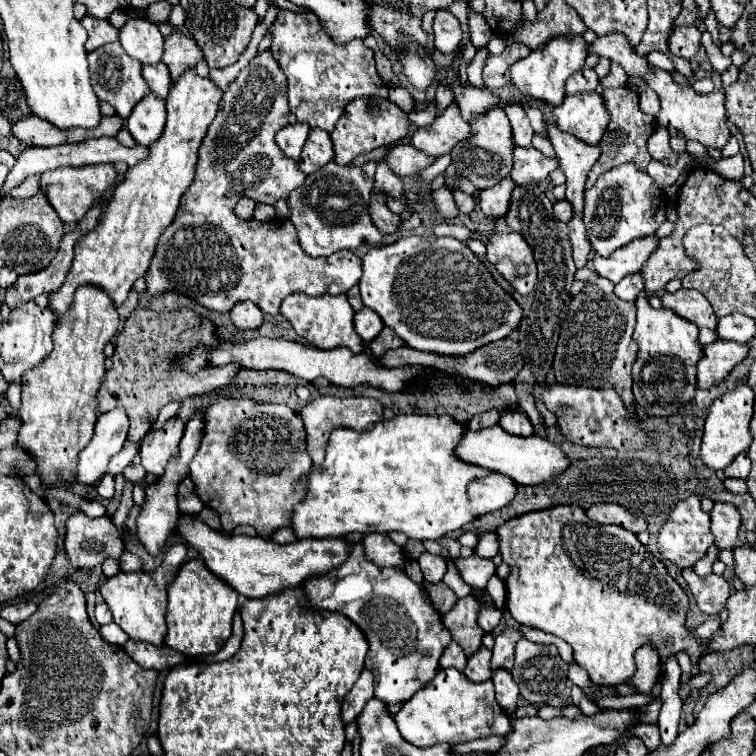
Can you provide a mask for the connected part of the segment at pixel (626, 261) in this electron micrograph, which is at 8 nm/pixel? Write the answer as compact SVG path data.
M645 236L645 240L633 240L633 244L627 244L625 248L619 248L613 252L613 256L593 258L593 266L599 276L611 280L613 284L619 284L627 274L639 272L651 252L657 250L659 238L657 236Z

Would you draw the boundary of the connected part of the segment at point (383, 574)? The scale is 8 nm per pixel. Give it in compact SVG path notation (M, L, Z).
M353 544L347 562L339 568L333 568L329 574L311 578L303 584L303 590L317 610L341 612L349 620L353 620L369 640L369 652L365 658L365 666L375 674L375 696L385 704L407 702L417 690L429 684L439 668L439 658L445 646L451 642L451 634L441 622L441 614L433 608L431 602L425 600L421 588L405 574L395 568L379 568L371 564L363 554L363 544Z

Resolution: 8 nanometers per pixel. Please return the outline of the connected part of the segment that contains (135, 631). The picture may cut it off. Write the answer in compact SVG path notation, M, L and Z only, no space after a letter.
M173 544L165 552L165 562L153 574L145 572L119 572L101 584L101 596L111 608L113 622L119 624L133 640L145 640L149 644L161 646L167 634L165 610L167 610L167 584L175 578L179 564L185 560L187 548L183 544Z

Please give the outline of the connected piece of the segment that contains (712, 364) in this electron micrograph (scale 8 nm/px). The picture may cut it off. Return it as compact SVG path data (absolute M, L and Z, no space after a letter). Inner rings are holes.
M715 340L705 346L705 356L697 364L697 388L711 388L723 382L725 376L747 356L749 346L733 340Z

